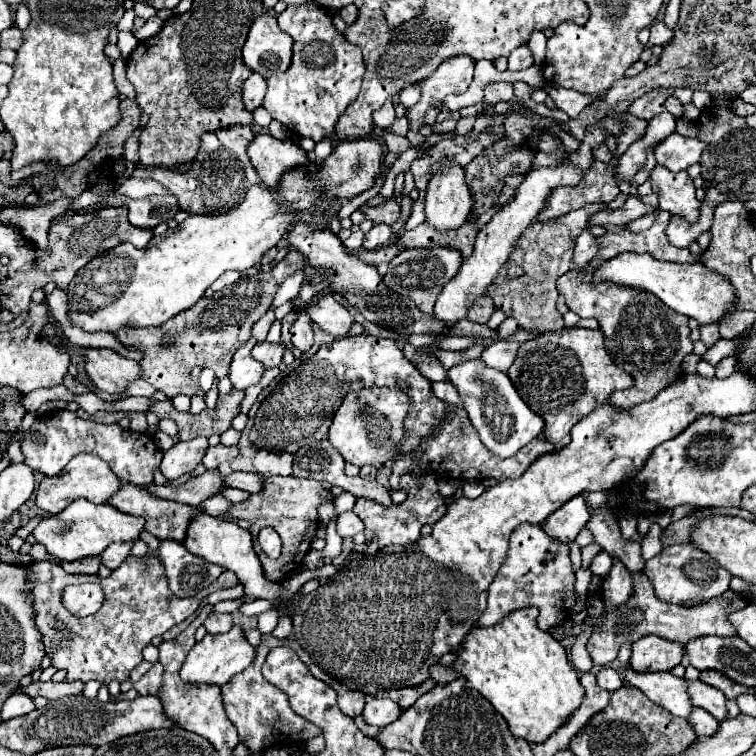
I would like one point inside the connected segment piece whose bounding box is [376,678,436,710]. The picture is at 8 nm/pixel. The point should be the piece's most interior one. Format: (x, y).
(405, 697)

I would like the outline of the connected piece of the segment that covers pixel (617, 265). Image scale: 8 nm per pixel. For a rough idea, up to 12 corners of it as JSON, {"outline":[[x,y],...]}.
{"outline":[[624,252],[592,284],[648,290],[666,306],[718,322],[734,308],[732,284],[700,262]]}

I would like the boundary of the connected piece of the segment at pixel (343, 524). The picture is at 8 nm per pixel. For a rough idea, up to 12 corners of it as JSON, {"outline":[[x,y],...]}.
{"outline":[[354,512],[338,516],[336,532],[356,536],[364,530],[362,520]]}

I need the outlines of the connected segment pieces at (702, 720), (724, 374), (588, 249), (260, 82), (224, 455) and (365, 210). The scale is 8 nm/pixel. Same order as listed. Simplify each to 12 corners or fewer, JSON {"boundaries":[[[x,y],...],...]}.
{"boundaries":[[[694,708],[688,722],[696,736],[710,736],[718,730],[718,720],[702,708]],[[722,358],[716,364],[716,376],[728,378],[734,372],[734,358]],[[590,230],[576,238],[572,262],[584,268],[598,252]],[[252,74],[242,86],[242,100],[248,112],[262,106],[266,80]],[[222,444],[206,450],[202,464],[214,470],[238,454],[238,446]],[[362,204],[358,210],[374,224],[392,226],[400,218],[400,206]]]}

